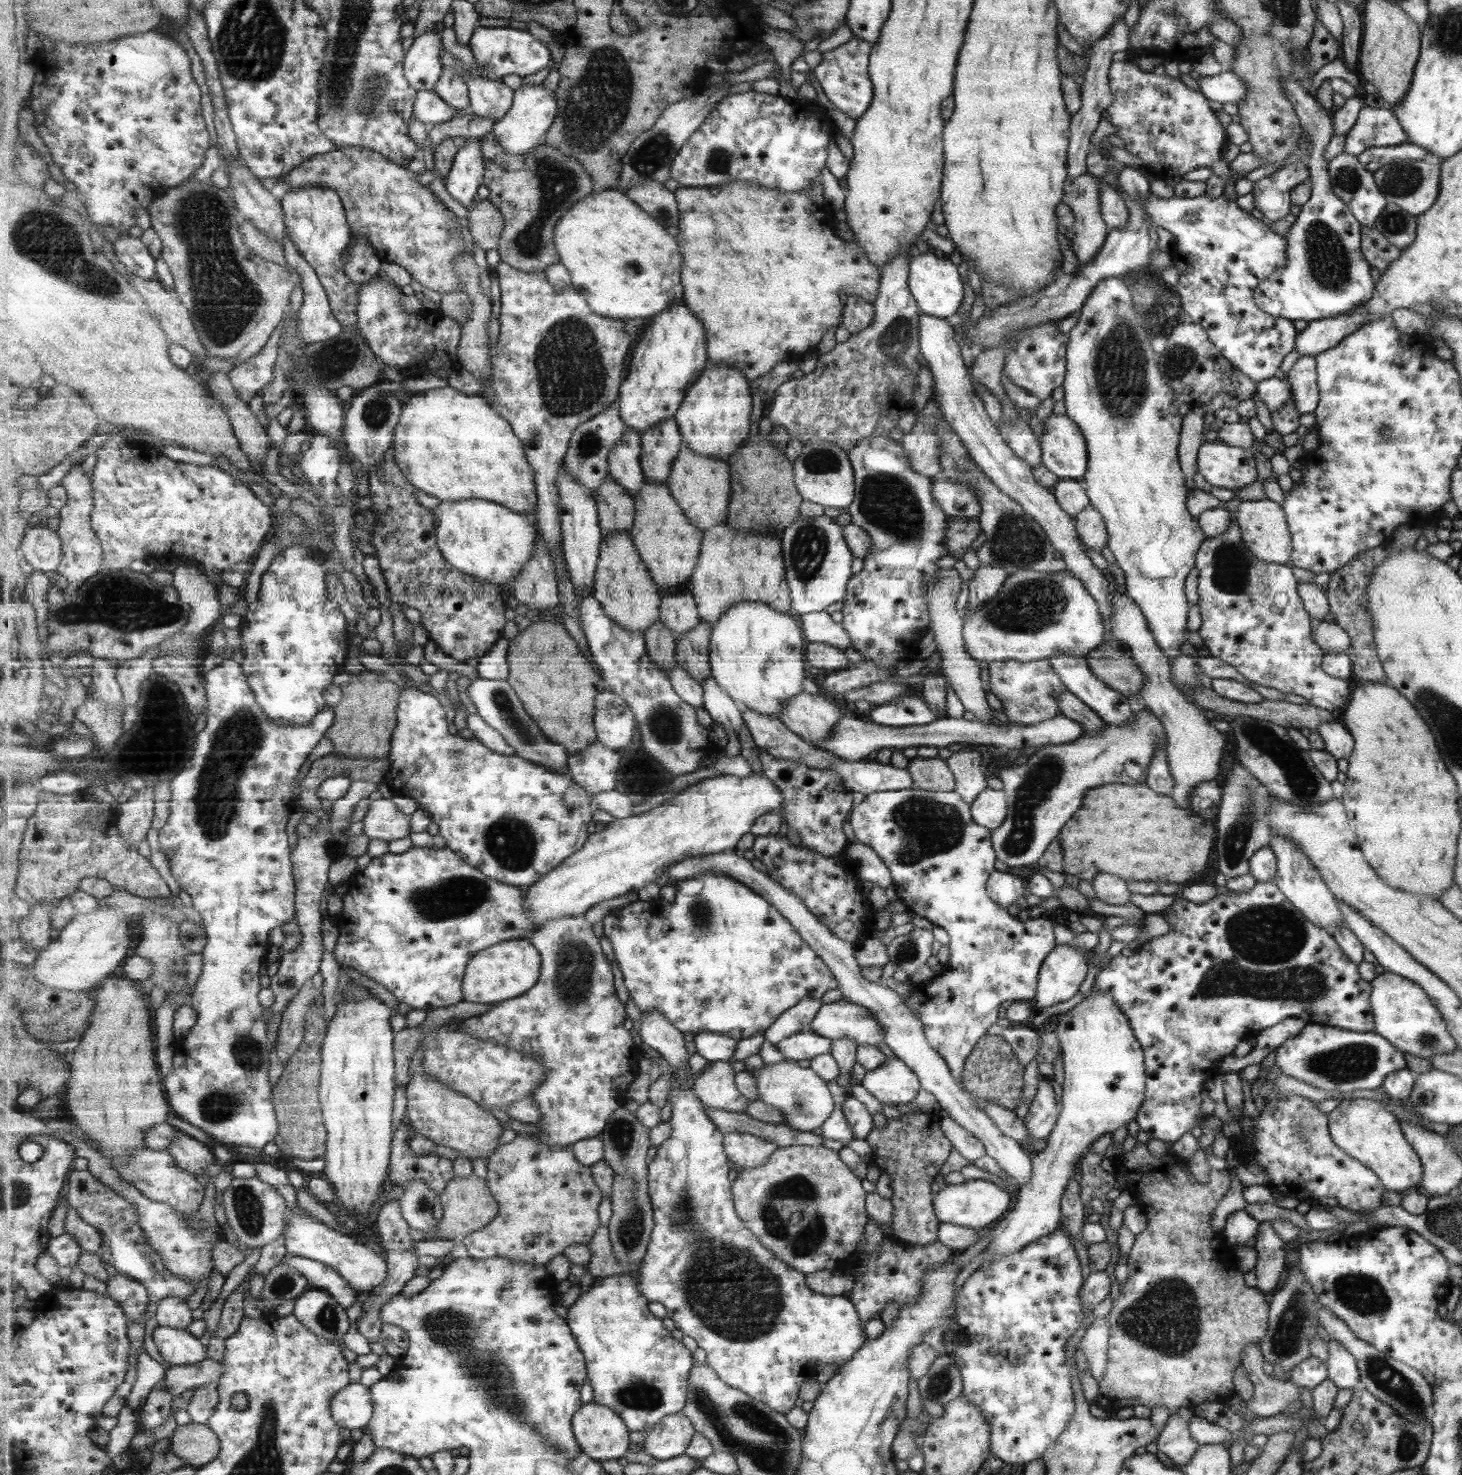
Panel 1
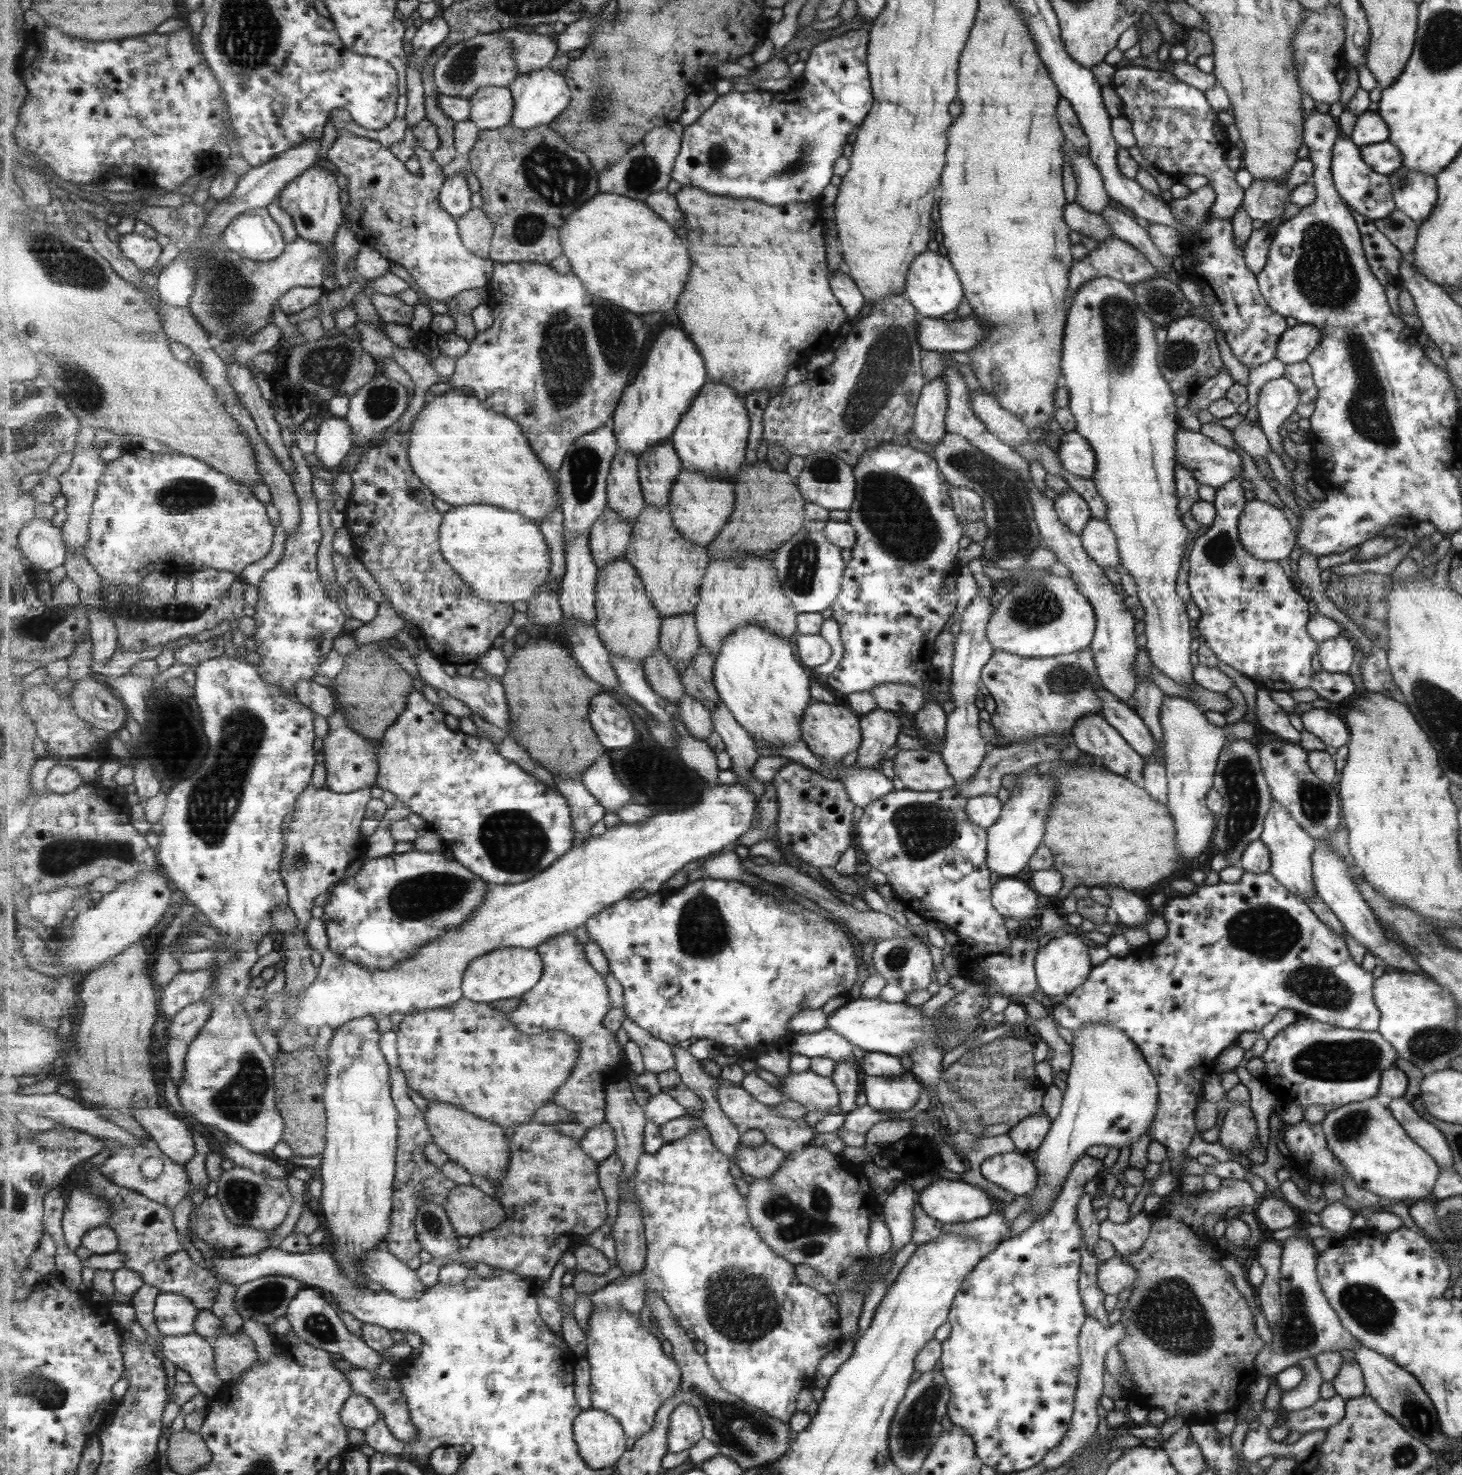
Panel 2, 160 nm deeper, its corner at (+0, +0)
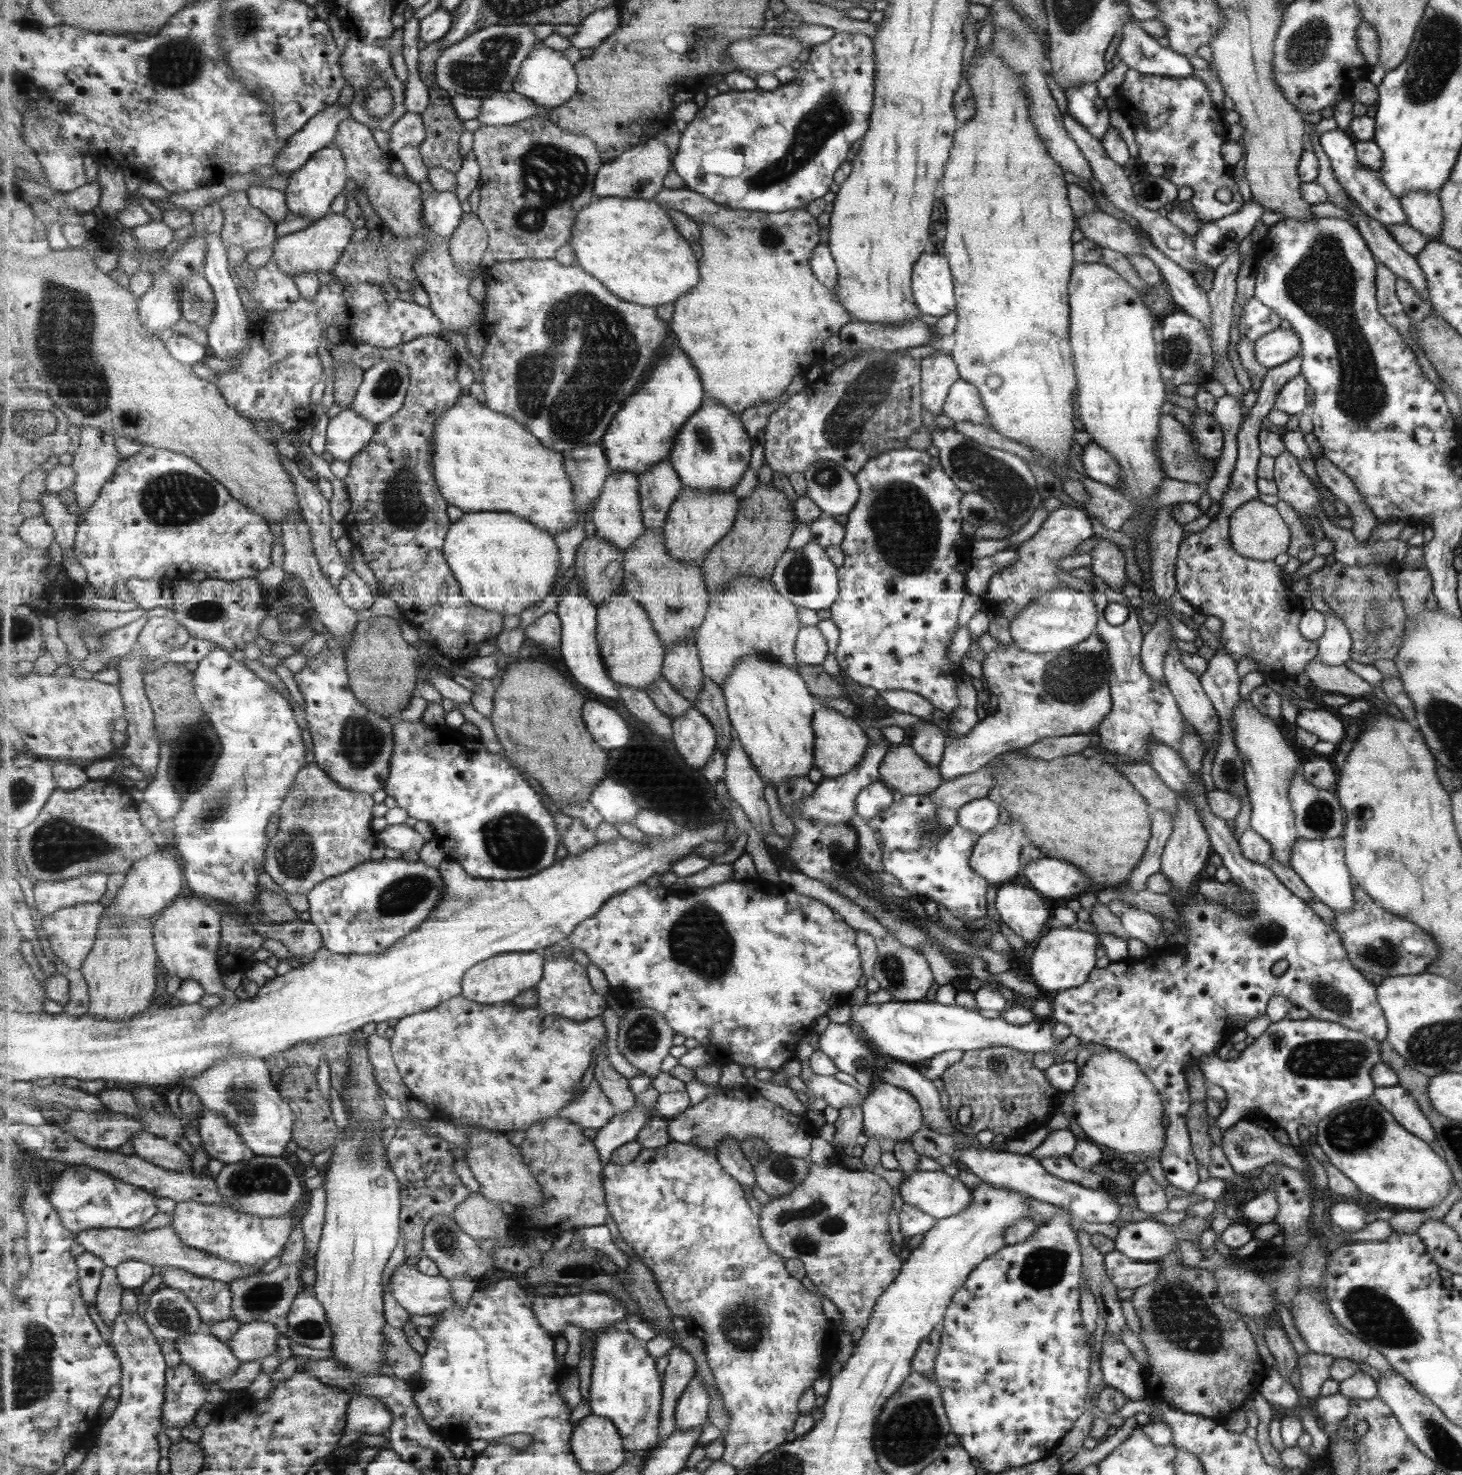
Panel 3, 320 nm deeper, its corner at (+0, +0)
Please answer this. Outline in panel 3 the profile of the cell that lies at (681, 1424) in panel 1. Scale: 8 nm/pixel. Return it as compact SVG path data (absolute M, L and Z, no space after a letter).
M700 1375L693 1377L676 1406L678 1428L688 1431L705 1426L710 1419L709 1408L711 1403L712 1396L703 1384L703 1378Z

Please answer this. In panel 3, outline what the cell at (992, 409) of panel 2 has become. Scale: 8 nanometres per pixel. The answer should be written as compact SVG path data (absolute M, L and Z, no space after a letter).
M963 379L955 380L947 391L942 404L942 414L951 418L953 422L972 422L990 426L977 389Z

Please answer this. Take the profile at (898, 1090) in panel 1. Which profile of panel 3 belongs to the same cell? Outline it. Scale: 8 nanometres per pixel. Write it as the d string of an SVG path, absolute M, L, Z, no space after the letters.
M879 1082L866 1094L860 1105L862 1108L862 1130L869 1139L877 1141L881 1151L892 1152L895 1144L909 1141L911 1135L921 1126L921 1108L918 1101L905 1089L895 1085Z

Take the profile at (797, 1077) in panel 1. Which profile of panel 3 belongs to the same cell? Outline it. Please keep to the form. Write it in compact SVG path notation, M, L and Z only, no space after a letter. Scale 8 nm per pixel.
M813 1073L806 1083L809 1090L808 1096L814 1094L819 1098L823 1098L827 1105L839 1110L846 1106L854 1104L861 1105L864 1096L856 1089L848 1084L838 1081L834 1075L821 1076Z

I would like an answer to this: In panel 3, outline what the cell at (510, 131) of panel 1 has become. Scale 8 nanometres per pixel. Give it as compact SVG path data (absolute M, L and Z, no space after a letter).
M537 45L526 56L519 76L515 80L514 90L534 100L540 107L553 110L570 102L571 97L578 92L578 84L579 75L575 63L565 56L564 51L556 51L547 45Z

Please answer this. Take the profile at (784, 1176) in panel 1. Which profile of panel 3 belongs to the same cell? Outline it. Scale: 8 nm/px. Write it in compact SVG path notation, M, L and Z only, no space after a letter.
M808 1163L807 1179L801 1185L796 1186L785 1197L770 1198L769 1202L762 1206L760 1224L762 1225L763 1236L767 1244L770 1244L771 1250L779 1253L784 1259L799 1258L799 1260L804 1262L807 1278L811 1281L811 1284L817 1288L817 1292L821 1296L829 1298L831 1304L837 1308L837 1312L841 1316L839 1330L851 1332L855 1328L864 1329L870 1320L870 1316L873 1314L874 1306L878 1302L879 1296L883 1294L887 1287L894 1283L895 1277L899 1275L899 1270L902 1268L901 1262L897 1260L897 1256L891 1250L891 1247L895 1246L895 1244L893 1244L893 1236L889 1236L889 1230L887 1230L887 1216L889 1216L889 1208L892 1208L891 1198L893 1198L893 1190L881 1176L867 1172L867 1170L859 1170L859 1172L851 1172L849 1170L847 1172L845 1168L839 1168L839 1166L827 1166L825 1168L825 1166L819 1166L819 1164Z

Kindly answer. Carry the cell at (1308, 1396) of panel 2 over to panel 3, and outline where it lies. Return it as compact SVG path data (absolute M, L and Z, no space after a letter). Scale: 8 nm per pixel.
M1309 1351L1297 1354L1296 1364L1300 1374L1298 1395L1305 1398L1320 1396L1321 1385L1330 1378L1330 1366L1335 1358L1328 1354Z

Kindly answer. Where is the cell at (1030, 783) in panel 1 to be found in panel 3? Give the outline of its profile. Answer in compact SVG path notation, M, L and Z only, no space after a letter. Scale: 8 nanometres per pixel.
M1010 818L1005 825L1000 823L989 832L979 836L970 852L969 865L988 884L1007 882L1022 866L1019 864L1020 840L1026 828L1018 820Z

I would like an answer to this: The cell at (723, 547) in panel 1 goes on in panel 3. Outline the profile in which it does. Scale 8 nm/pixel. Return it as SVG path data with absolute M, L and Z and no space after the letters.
M742 575L727 586L710 599L710 611L696 636L704 674L724 688L743 658L757 655L797 668L796 643L803 627L799 606L783 596L772 580L762 577Z

